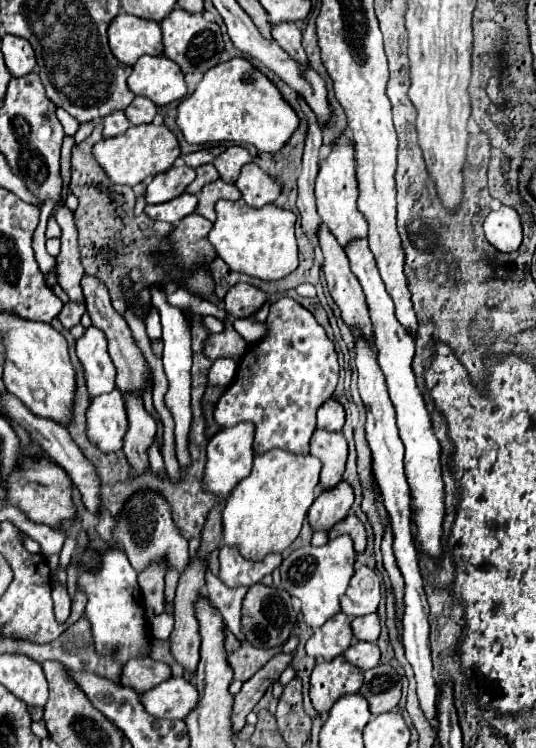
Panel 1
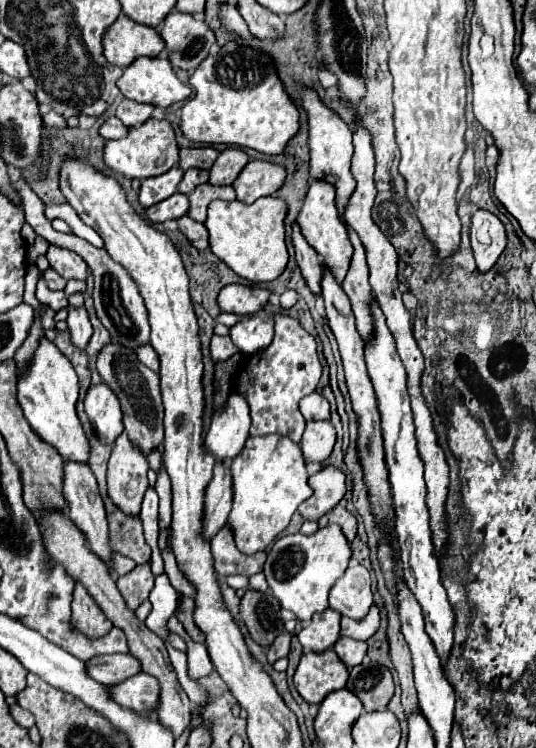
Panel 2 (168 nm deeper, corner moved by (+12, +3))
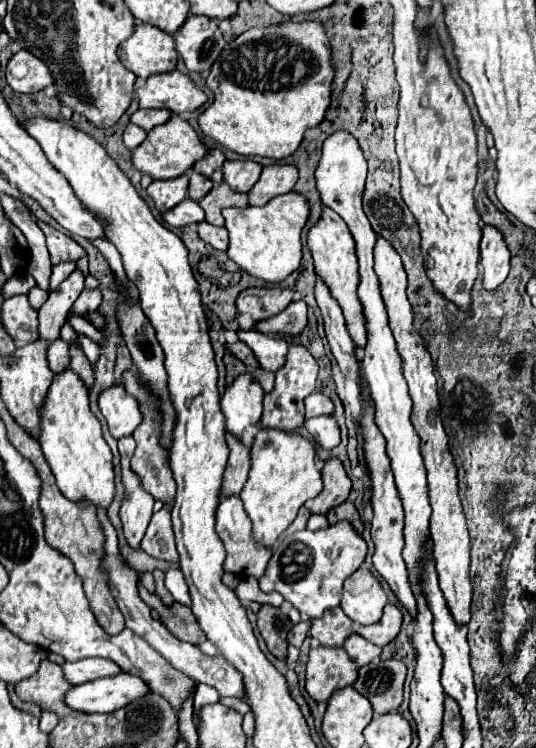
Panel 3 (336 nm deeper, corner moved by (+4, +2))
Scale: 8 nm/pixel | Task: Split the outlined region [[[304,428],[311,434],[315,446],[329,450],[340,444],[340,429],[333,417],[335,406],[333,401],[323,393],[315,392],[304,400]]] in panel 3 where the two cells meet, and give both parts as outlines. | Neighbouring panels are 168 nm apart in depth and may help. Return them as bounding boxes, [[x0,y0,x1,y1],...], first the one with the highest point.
[[304,392,335,419],[303,415,341,449]]

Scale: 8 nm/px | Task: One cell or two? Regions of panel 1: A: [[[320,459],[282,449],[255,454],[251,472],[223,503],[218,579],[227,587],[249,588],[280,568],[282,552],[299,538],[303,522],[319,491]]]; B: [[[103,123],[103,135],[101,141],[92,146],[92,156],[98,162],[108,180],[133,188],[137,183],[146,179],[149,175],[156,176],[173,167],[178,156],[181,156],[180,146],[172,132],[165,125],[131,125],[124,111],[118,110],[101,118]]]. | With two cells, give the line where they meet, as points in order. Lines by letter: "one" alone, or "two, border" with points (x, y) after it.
A: two, border (222, 545), (226, 544), (234, 547), (250, 560), (261, 560), (270, 553), (280, 554)
B: two, border (131, 126), (120, 134), (104, 138)

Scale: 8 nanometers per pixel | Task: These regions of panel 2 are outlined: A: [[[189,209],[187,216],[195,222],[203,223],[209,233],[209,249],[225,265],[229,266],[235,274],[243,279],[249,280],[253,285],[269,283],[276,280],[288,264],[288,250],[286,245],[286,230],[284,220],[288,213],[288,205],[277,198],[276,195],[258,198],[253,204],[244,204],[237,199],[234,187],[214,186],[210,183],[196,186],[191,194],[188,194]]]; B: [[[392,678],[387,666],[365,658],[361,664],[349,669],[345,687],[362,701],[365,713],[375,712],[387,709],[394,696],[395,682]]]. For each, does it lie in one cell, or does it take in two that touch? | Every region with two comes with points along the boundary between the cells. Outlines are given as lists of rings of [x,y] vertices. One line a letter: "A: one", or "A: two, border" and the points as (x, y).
A: two, border (237, 199), (214, 199), (207, 206), (206, 218), (203, 223)
B: one

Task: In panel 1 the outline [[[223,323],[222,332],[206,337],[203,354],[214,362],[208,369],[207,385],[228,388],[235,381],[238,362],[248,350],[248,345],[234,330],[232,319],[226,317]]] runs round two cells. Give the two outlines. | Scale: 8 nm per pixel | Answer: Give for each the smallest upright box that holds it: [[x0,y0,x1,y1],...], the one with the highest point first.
[[203,317,248,362],[207,357,238,388]]

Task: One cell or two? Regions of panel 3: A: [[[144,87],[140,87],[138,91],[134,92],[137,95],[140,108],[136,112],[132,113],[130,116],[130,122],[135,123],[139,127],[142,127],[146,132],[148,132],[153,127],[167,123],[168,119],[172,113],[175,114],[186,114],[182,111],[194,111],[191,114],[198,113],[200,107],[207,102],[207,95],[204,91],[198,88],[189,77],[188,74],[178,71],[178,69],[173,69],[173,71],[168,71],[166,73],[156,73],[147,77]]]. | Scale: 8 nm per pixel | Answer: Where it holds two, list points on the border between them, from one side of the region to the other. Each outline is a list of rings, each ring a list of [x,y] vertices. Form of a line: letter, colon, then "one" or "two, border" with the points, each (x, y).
A: two, border (140, 108), (166, 108), (171, 113)

